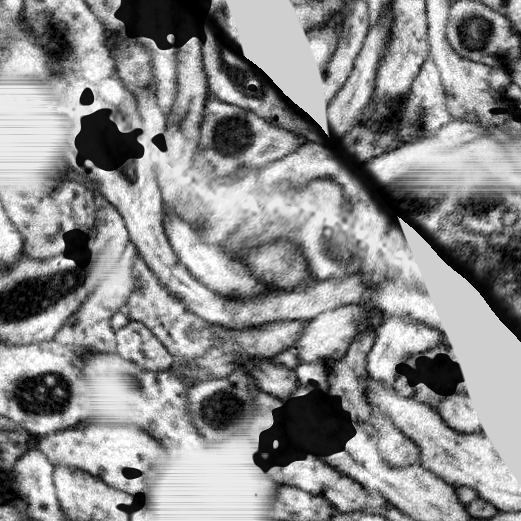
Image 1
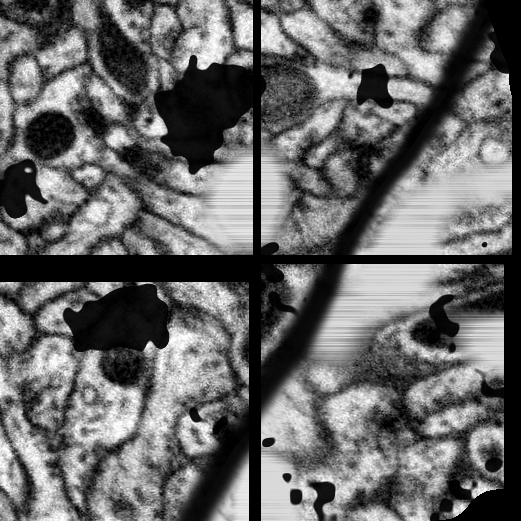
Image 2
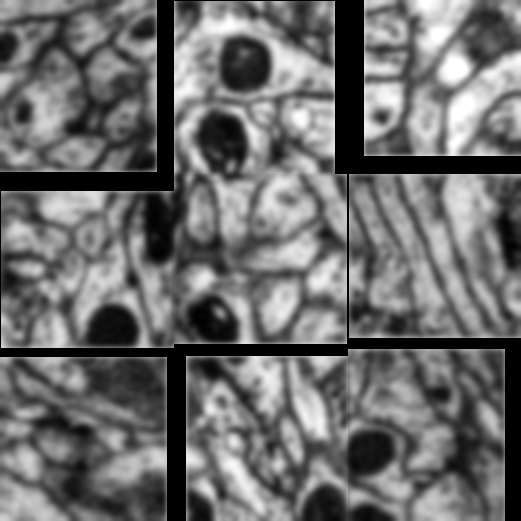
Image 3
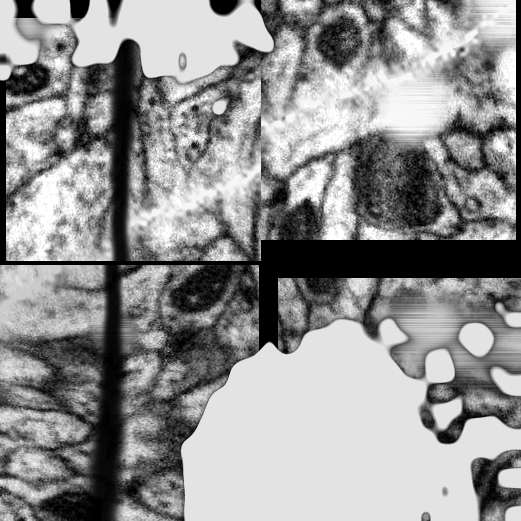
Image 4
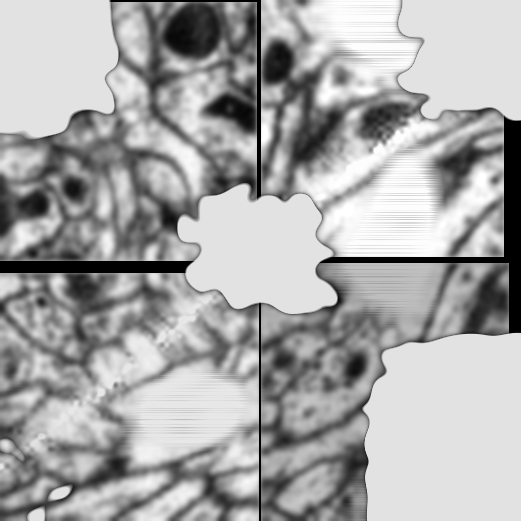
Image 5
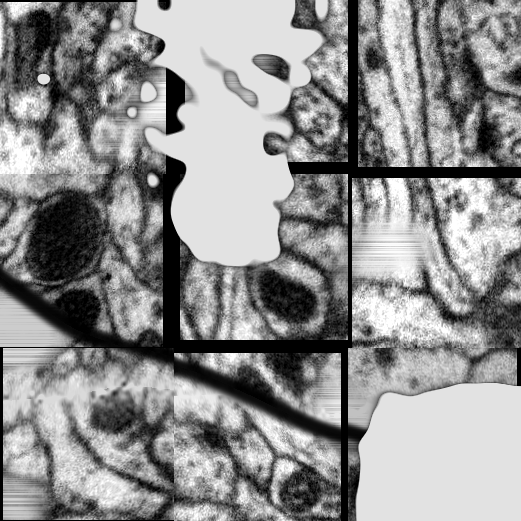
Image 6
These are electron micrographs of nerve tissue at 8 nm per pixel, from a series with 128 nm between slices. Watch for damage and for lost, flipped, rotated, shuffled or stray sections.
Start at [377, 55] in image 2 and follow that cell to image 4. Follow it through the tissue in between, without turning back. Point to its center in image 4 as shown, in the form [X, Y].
[464, 148]

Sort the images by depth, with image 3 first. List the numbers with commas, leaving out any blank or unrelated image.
3, 6, 4, 2, 1, 5

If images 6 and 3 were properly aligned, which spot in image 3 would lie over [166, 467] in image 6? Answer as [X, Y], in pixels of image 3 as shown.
[15, 124]

